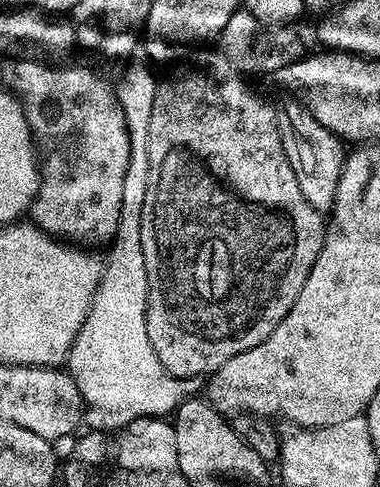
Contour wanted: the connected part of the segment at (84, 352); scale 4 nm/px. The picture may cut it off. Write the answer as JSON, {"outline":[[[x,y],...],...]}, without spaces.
{"outline":[[[137,67],[124,75],[123,88],[119,87],[117,91],[131,141],[121,214],[117,231],[109,245],[109,255],[105,257],[101,283],[94,293],[94,303],[75,336],[65,362],[86,405],[84,426],[94,432],[122,430],[137,417],[168,416],[178,409],[180,402],[198,396],[205,387],[203,377],[173,377],[165,371],[149,340],[148,272],[141,248],[141,215],[144,213],[145,192],[149,183],[149,120],[157,85],[157,77],[143,67]]]}

